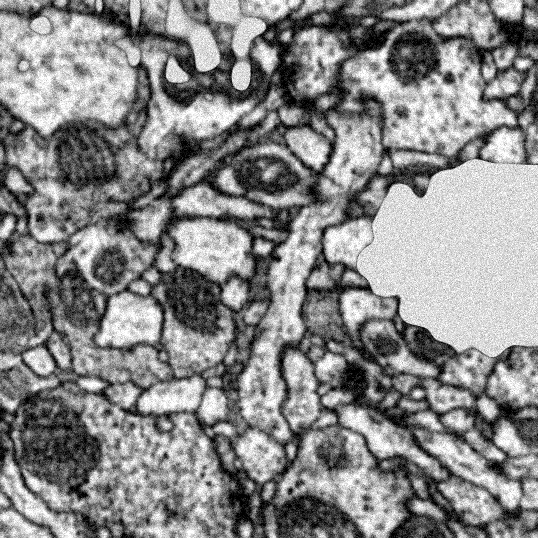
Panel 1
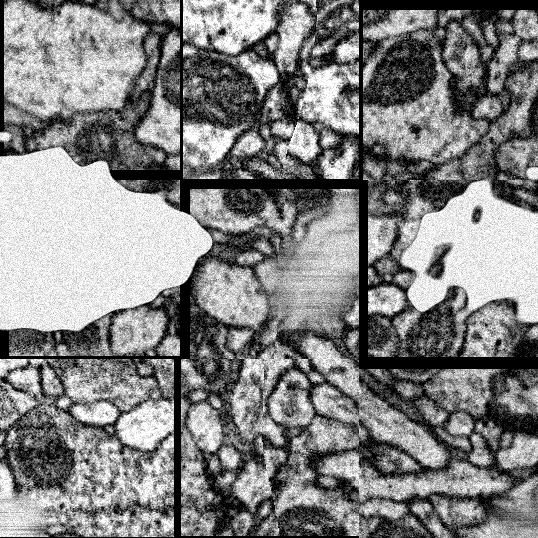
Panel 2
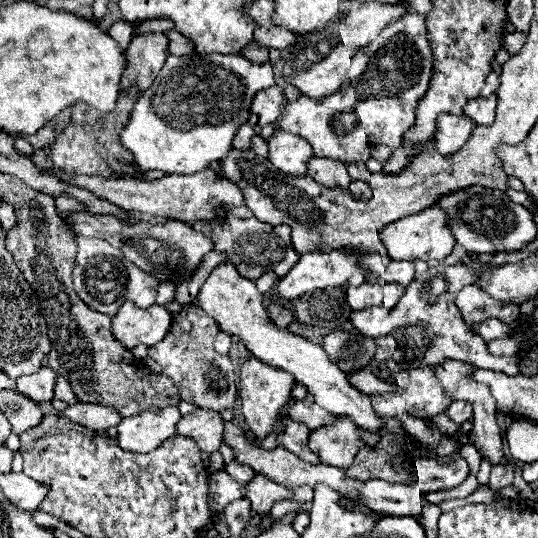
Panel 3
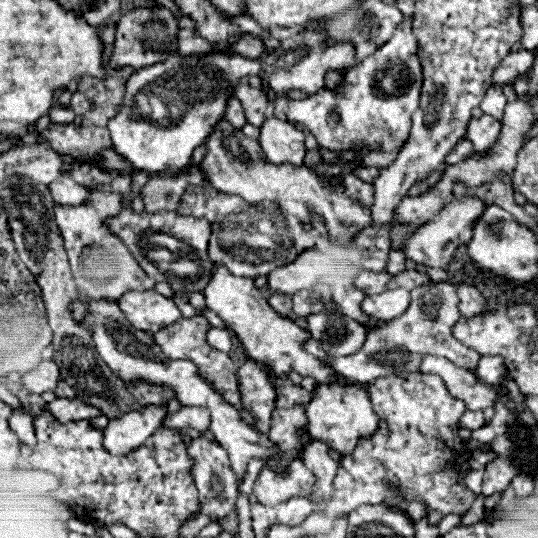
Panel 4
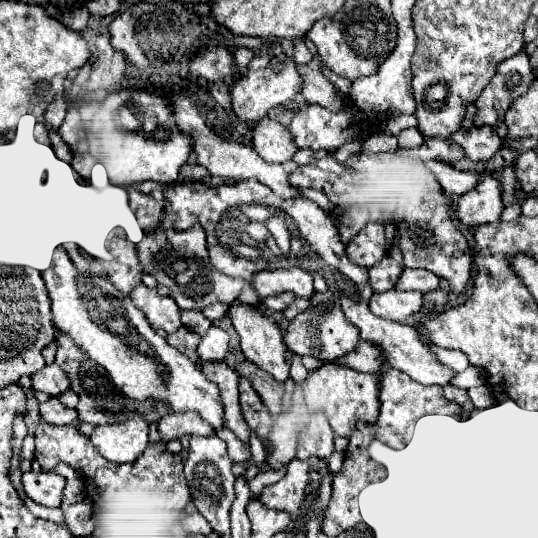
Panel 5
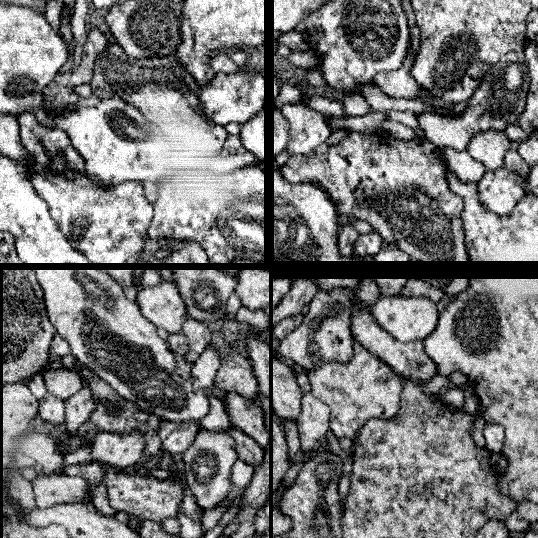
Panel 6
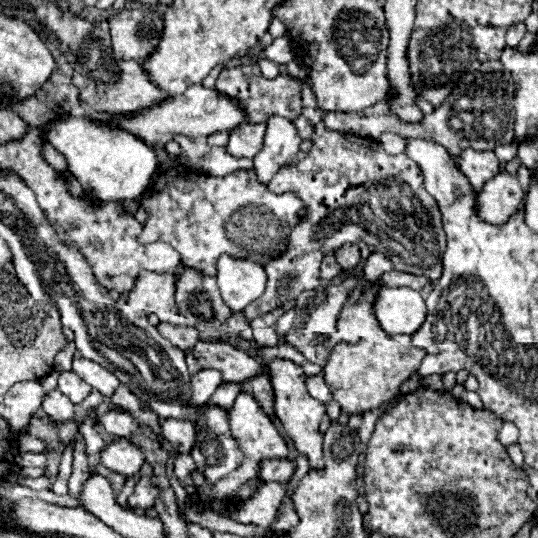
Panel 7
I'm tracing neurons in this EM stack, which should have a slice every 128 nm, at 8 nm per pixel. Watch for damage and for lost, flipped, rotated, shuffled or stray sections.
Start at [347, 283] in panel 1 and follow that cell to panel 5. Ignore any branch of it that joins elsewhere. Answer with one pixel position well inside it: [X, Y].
[384, 276]

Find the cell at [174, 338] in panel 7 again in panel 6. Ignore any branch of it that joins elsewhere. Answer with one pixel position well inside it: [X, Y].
[179, 342]

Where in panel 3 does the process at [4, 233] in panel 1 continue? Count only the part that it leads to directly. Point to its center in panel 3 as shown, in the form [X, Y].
[4, 214]

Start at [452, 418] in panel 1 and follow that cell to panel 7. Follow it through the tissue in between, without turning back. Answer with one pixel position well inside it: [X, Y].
[508, 435]

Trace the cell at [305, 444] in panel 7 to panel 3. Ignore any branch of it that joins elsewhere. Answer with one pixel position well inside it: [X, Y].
[233, 301]

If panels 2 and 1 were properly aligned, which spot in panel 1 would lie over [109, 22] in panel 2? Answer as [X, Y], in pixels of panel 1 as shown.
[99, 31]

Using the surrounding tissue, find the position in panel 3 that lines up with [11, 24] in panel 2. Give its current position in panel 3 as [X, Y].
[10, 35]

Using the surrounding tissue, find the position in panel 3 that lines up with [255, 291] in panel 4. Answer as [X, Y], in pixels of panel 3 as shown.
[257, 302]

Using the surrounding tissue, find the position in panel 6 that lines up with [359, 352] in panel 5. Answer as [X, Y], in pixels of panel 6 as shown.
[363, 361]

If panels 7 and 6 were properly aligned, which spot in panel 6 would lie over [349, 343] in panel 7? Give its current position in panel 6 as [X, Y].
[341, 351]

